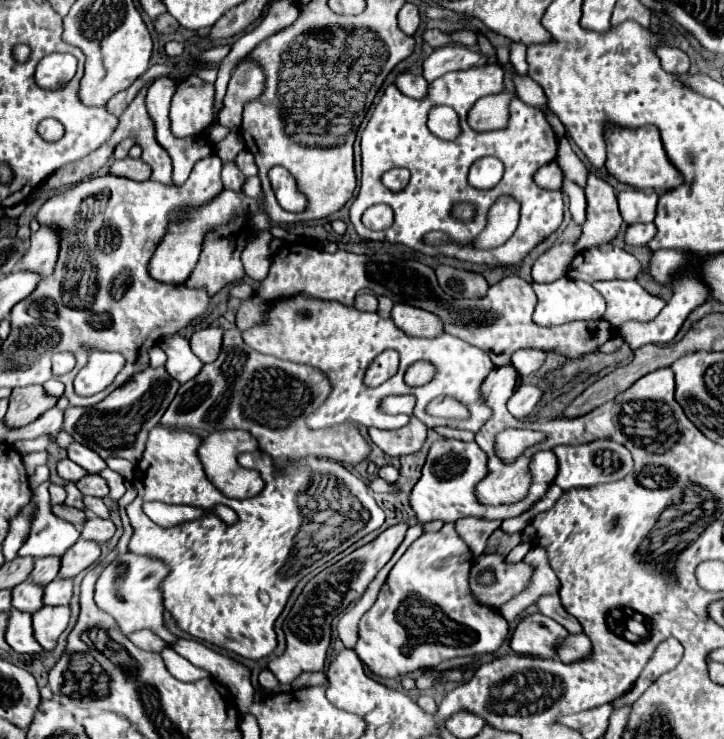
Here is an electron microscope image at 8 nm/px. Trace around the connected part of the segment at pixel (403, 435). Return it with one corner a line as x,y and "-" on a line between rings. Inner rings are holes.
410,416
410,422
397,430
378,430
370,428
370,438
376,446
384,450
388,456
406,456
414,454
422,448
428,434
427,427
414,416

